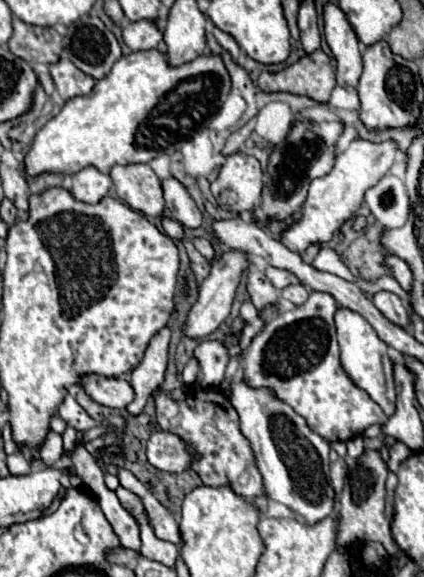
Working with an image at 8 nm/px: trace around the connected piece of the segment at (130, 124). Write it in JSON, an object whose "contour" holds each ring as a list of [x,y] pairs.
{"contour":[[[158,50],[148,52],[132,52],[122,56],[112,72],[98,80],[94,90],[88,96],[72,98],[64,104],[58,116],[42,126],[42,130],[34,136],[30,152],[24,156],[24,174],[28,178],[36,178],[38,174],[76,174],[86,166],[94,166],[102,174],[110,174],[116,164],[128,166],[134,162],[150,162],[158,154],[176,146],[178,142],[190,138],[202,128],[208,128],[210,120],[218,114],[220,106],[230,94],[230,76],[220,60],[220,56],[200,56],[182,66],[168,66],[168,60]]]}

